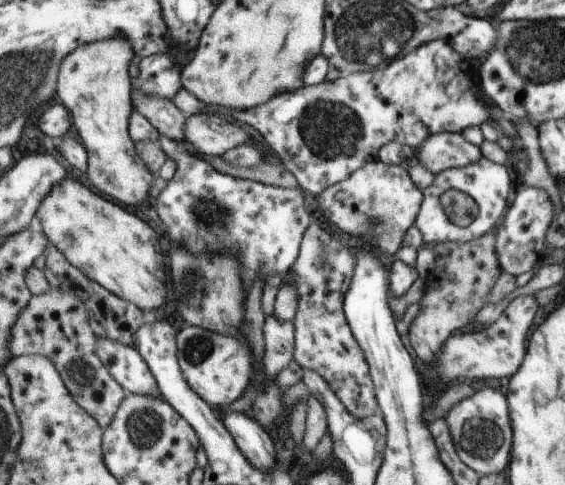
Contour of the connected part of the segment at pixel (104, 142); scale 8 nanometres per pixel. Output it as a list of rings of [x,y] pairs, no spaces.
[[[113,37],[83,45],[76,49],[70,56],[66,56],[60,65],[59,83],[57,95],[62,103],[71,111],[73,125],[81,137],[83,144],[89,153],[88,179],[100,190],[100,193],[126,203],[126,205],[144,205],[150,197],[150,189],[156,181],[154,172],[149,165],[139,157],[135,141],[130,133],[131,117],[135,112],[134,89],[130,77],[130,65],[134,59],[135,47],[128,38]]]

